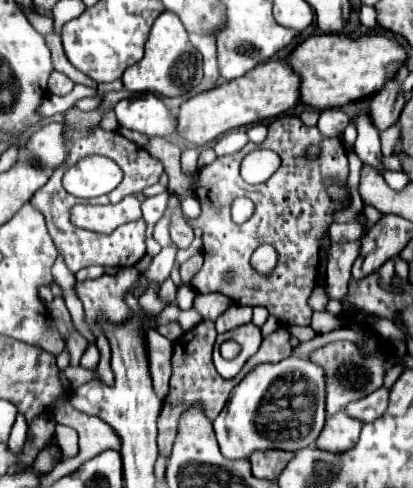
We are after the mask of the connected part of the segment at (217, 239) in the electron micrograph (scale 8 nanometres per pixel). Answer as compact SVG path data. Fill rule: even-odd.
M283 115L283 117L277 117L275 121L271 121L269 123L269 135L261 145L247 143L239 153L219 157L215 163L211 163L203 171L199 171L199 185L197 185L195 193L197 193L197 199L203 207L203 211L201 211L201 217L195 219L195 221L189 221L189 225L203 229L205 265L193 277L191 287L197 293L223 293L223 295L227 295L229 299L233 299L235 303L241 303L241 305L251 305L251 307L261 305L271 315L275 315L281 325L311 325L313 309L309 305L309 297L311 297L315 281L317 281L317 261L319 261L317 239L321 239L321 235L331 225L329 223L329 207L331 207L331 213L337 209L337 205L329 199L329 195L325 193L325 189L321 185L321 175L337 175L341 179L347 179L347 171L349 171L347 151L343 147L341 137L325 137L325 135L321 135L321 131L317 127L305 125L295 115ZM311 145L319 147L319 155L315 159L307 159L307 149ZM253 149L271 149L281 157L281 167L261 185L249 185L239 175L239 165L241 165L243 157ZM237 197L249 197L255 203L253 217L249 221L245 221L243 225L235 225L231 221L231 213L229 213L231 203ZM261 243L271 243L279 253L279 263L277 263L275 271L271 273L271 277L257 275L249 265L251 253Z

